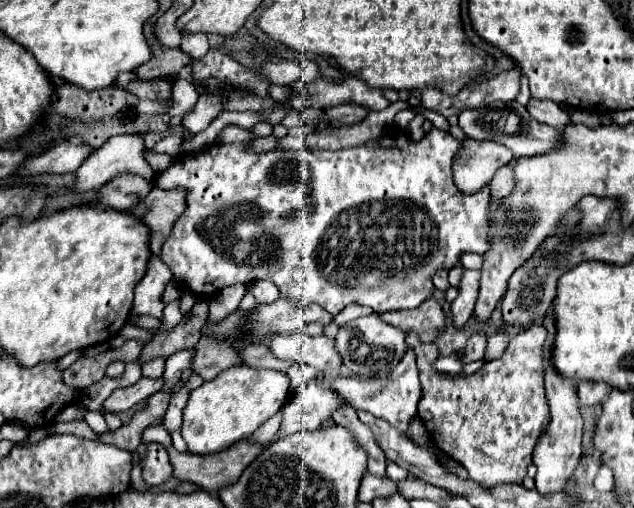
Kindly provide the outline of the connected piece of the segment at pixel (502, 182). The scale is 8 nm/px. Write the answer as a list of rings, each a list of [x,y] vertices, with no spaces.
[[[509,166],[499,168],[499,172],[495,172],[493,180],[489,182],[491,188],[491,196],[507,196],[513,190],[515,178],[513,178],[513,170]]]

